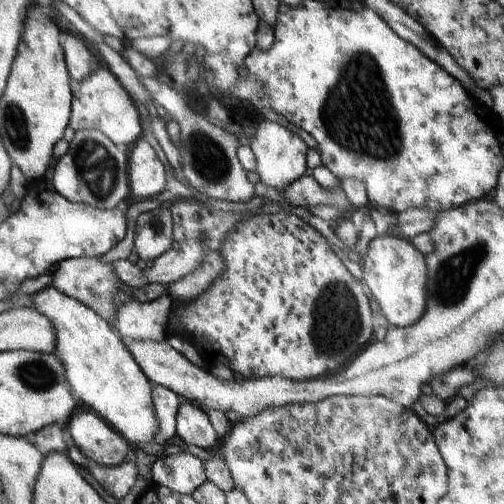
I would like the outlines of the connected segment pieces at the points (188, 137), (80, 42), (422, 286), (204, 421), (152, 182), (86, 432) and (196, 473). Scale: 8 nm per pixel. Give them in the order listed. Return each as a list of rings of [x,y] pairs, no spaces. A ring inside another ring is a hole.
[[[139,77],[139,80],[150,92],[150,98],[161,104],[170,114],[171,120],[178,123],[181,138],[178,150],[181,156],[181,167],[187,178],[186,182],[196,188],[200,194],[216,200],[246,202],[254,197],[254,185],[248,179],[246,171],[236,156],[240,146],[239,138],[234,133],[226,132],[223,128],[211,123],[202,114],[189,107],[181,94],[165,83],[161,83],[154,77]]]
[[[64,33],[61,37],[61,47],[67,64],[69,77],[81,81],[92,71],[96,70],[96,58],[90,54],[84,38]]]
[[[398,233],[378,235],[373,239],[363,262],[362,283],[370,288],[381,313],[392,327],[411,327],[424,314],[427,305],[427,264],[425,255]]]
[[[188,400],[180,403],[176,417],[177,435],[189,445],[216,450],[221,441],[208,415]]]
[[[140,138],[130,154],[129,187],[136,198],[158,197],[166,186],[166,167],[160,162],[150,142]]]
[[[80,407],[67,424],[75,446],[91,461],[107,467],[124,463],[131,444],[94,411]]]
[[[182,451],[177,454],[160,456],[151,467],[152,484],[160,487],[168,487],[175,493],[191,495],[201,484],[207,481],[203,460],[192,453]]]

